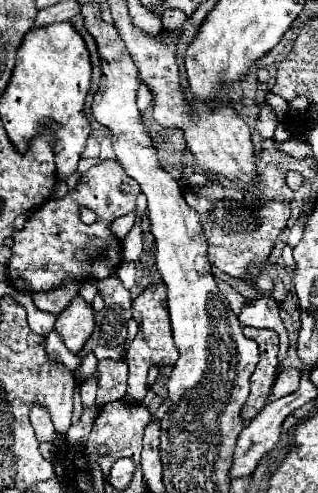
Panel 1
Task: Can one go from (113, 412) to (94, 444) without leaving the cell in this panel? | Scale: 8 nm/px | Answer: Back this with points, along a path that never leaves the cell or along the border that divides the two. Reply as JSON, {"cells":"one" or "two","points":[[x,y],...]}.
{"cells":"one","points":[[113,429]]}

